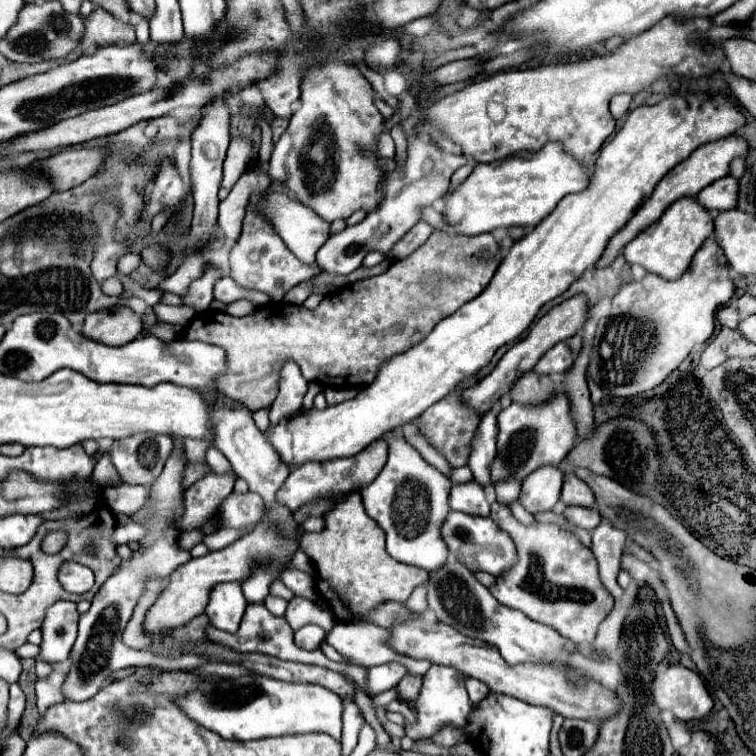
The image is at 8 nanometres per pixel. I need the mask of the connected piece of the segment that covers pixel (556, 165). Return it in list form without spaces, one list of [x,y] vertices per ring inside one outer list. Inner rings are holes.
[[[548,143],[536,153],[518,153],[502,163],[478,163],[470,177],[444,195],[442,217],[456,235],[490,233],[496,227],[536,227],[564,195],[584,191],[588,181],[590,175],[580,161],[564,153],[560,143]]]

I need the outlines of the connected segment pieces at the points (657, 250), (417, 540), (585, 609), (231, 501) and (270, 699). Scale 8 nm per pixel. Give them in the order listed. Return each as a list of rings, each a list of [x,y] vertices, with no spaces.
[[[684,197],[672,203],[660,221],[650,225],[642,231],[634,241],[624,247],[624,259],[630,265],[640,265],[648,273],[660,275],[664,279],[678,279],[688,267],[694,253],[704,245],[704,241],[714,233],[714,219],[712,215],[694,199]]]
[[[398,431],[388,433],[388,447],[388,463],[370,485],[360,489],[366,513],[384,529],[386,551],[396,561],[436,571],[444,567],[448,559],[448,549],[440,537],[440,525],[450,511],[448,495],[452,483],[438,469],[428,465]]]
[[[492,503],[490,519],[512,537],[518,561],[508,575],[496,577],[490,593],[506,607],[518,609],[538,623],[546,623],[560,631],[564,637],[580,643],[596,639],[598,625],[610,613],[614,601],[598,577],[598,565],[592,551],[584,547],[570,531],[558,525],[534,523],[530,527],[514,519],[512,511],[500,503]]]
[[[248,491],[248,493],[230,493],[222,503],[218,513],[214,515],[216,525],[220,529],[246,529],[258,523],[266,513],[264,501]]]
[[[244,675],[238,679],[208,677],[186,695],[174,695],[172,701],[194,723],[222,735],[224,739],[250,741],[264,737],[324,731],[336,741],[341,740],[342,699],[320,685],[284,683],[260,675]]]

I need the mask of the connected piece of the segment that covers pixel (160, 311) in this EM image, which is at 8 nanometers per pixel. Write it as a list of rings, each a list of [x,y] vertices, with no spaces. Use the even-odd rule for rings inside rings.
[[[159,303],[153,307],[153,310],[159,321],[164,323],[170,323],[174,325],[182,325],[187,327],[192,322],[192,319],[196,317],[197,313],[192,308],[181,306],[173,306],[173,309],[165,309],[162,303]]]

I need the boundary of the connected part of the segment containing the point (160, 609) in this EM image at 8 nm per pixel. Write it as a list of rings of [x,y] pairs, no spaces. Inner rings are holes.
[[[260,523],[254,527],[254,531],[246,533],[244,537],[240,537],[238,541],[234,541],[232,545],[220,549],[220,551],[214,551],[214,553],[208,553],[204,557],[198,557],[198,559],[190,559],[188,563],[180,565],[170,577],[168,577],[168,585],[166,589],[162,591],[162,595],[158,597],[158,601],[150,607],[148,615],[146,615],[146,621],[144,621],[144,627],[148,633],[156,633],[160,629],[174,629],[174,627],[180,627],[180,625],[186,625],[190,619],[194,619],[196,615],[204,613],[204,607],[208,605],[208,595],[210,595],[210,589],[218,583],[230,583],[230,581],[236,581],[236,583],[244,583],[252,569],[256,565],[276,573],[284,567],[284,563],[296,553],[298,545],[282,539],[282,529],[280,527],[274,527],[270,523]],[[270,541],[284,541],[284,543],[270,543]]]

